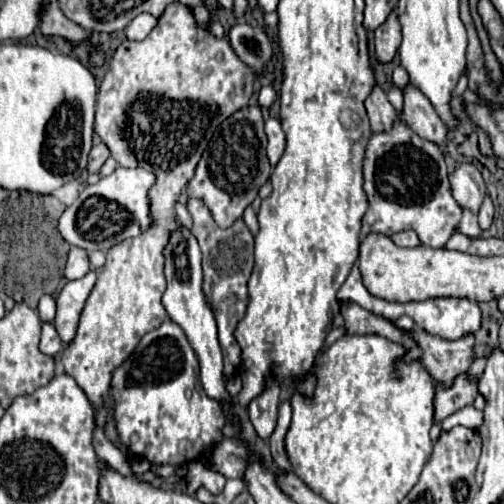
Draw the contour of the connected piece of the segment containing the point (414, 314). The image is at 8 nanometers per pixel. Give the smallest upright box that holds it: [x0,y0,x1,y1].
[385,299,481,341]

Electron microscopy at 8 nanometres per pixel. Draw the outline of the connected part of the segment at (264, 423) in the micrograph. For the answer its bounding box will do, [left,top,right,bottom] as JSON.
[249,383,281,439]

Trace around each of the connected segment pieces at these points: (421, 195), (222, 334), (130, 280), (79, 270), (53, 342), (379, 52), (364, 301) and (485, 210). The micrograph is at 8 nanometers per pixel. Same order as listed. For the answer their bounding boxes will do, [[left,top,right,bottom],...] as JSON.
[[361,117,461,245],[187,199,253,375],[61,1,255,407],[65,247,89,281],[39,323,63,357],[375,13,401,63],[337,267,381,315],[479,195,493,229]]

